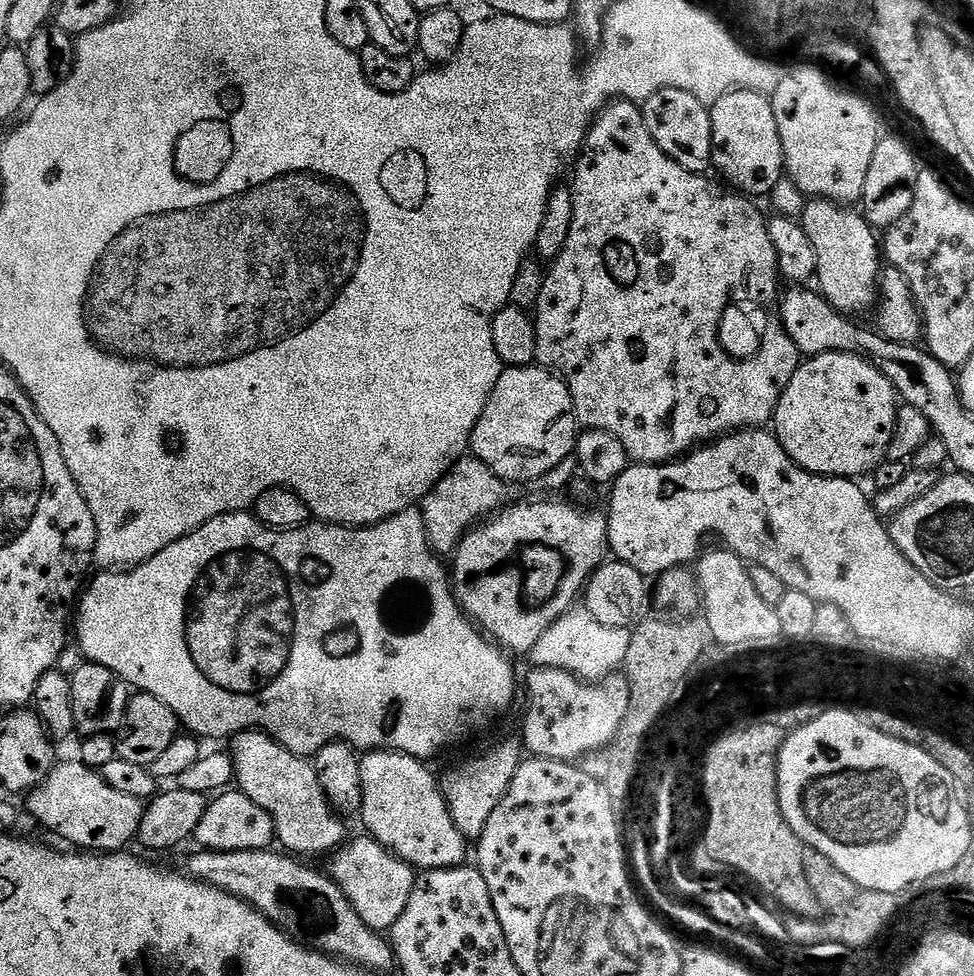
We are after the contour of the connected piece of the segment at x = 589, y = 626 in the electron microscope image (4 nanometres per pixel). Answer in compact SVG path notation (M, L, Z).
M573 610L567 612L562 618L558 618L538 638L530 653L530 662L532 668L557 668L566 670L570 674L580 677L589 682L603 682L613 675L623 665L626 658L626 650L630 650L631 631L628 628L607 628L601 622L596 622L594 618L585 610Z

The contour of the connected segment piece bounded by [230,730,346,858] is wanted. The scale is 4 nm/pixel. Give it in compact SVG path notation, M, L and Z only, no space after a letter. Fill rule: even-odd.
M263 730L240 732L231 737L231 744L235 787L274 818L276 839L281 849L300 858L312 858L308 856L320 856L323 852L331 854L345 843L344 824L340 821L343 819L326 798L311 759L286 750L286 746Z

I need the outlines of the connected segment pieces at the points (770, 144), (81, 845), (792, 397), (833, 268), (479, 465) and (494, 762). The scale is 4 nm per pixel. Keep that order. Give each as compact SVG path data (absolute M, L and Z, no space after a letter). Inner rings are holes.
M738 90L711 101L710 111L712 168L720 171L735 191L749 198L771 197L774 185L786 174L782 138L778 138L771 99L762 92Z
M72 758L63 764L57 763L51 774L33 788L26 796L26 807L41 829L49 828L56 836L69 840L69 845L80 850L91 850L96 854L118 852L129 847L128 843L135 841L140 835L140 823L144 817L145 801L130 798L130 794L121 794L104 781L104 777L94 768L88 768L79 759Z
M827 352L805 359L800 369L790 378L790 386L782 394L774 417L774 435L786 454L798 467L816 476L861 478L875 473L886 460L888 447L896 429L898 397L896 387L872 365L854 354Z
M812 198L807 201L804 205L804 213L799 216L799 222L801 226L806 230L806 238L810 238L811 244L814 246L814 250L818 254L818 266L816 267L816 275L814 277L815 283L818 285L818 291L821 296L824 296L830 302L830 306L837 308L839 312L845 314L856 314L852 312L868 312L871 313L875 309L878 303L878 289L880 287L880 274L882 271L882 248L878 243L878 232L877 229L873 228L869 224L867 218L862 215L859 211L855 212L855 207L845 206L843 204L837 204L835 200L822 200L819 198Z
M475 458L459 460L449 472L430 490L430 494L422 501L424 529L428 535L428 543L437 554L455 553L460 539L475 525L485 518L497 513L509 503L509 485L500 477L496 477L489 466Z
M504 740L501 744L496 744L493 748L488 748L485 752L462 761L448 777L443 777L444 801L448 803L450 818L454 818L454 826L458 826L465 841L479 840L482 830L486 830L486 822L490 819L490 814L494 814L506 790L510 790L510 782L522 759L521 745L517 741L516 744L512 740Z

